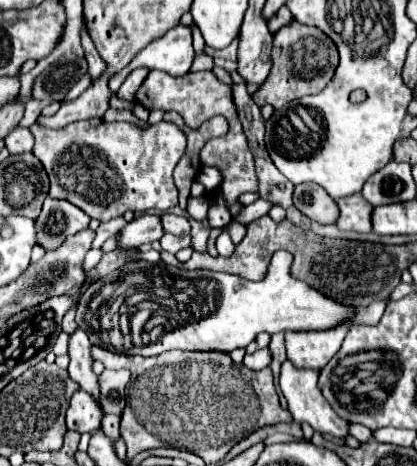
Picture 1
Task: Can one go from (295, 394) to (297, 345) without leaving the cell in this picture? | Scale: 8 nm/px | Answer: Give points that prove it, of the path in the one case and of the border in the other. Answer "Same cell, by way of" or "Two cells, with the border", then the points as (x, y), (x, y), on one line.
Two cells, with the border (287, 359), (289, 361), (292, 361), (292, 364), (296, 368), (312, 369), (319, 371)

